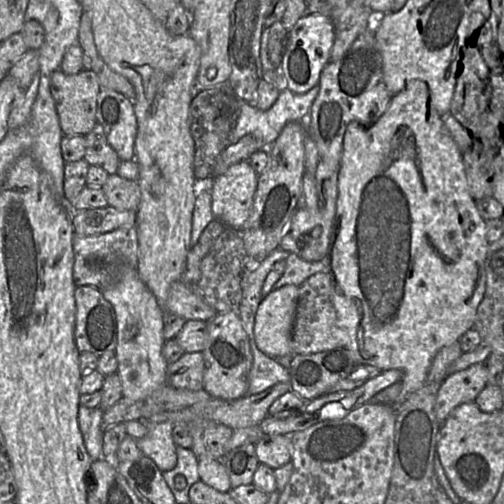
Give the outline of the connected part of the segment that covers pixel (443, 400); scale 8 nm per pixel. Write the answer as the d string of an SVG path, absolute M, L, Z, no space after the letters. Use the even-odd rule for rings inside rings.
M477 363L450 373L441 384L435 403L437 420L442 424L457 406L474 402L488 384L486 363Z

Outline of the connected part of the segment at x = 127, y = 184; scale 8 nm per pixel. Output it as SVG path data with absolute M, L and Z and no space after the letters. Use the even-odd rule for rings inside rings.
M113 174L108 176L101 189L109 206L117 210L138 210L141 200L138 181L127 180Z

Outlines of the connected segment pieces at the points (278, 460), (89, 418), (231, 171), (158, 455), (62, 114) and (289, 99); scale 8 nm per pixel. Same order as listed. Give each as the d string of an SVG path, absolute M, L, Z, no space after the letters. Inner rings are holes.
M264 435L255 443L259 463L277 469L291 462L291 439L284 435Z
M79 406L78 424L86 450L92 459L104 459L102 453L103 431L101 422L104 411L100 408Z
M248 161L228 167L209 182L211 209L215 218L241 231L249 217L258 183L258 174Z
M150 420L140 421L146 428L147 433L140 439L134 439L143 455L152 459L161 472L172 470L177 464L176 445L172 439L172 422L153 422Z
M58 69L51 75L50 91L64 136L85 136L92 131L97 124L97 100L101 91L99 79L94 71L83 69L77 74L68 75Z
M319 84L304 94L296 94L285 88L279 92L276 102L267 110L261 110L255 104L247 103L240 98L240 114L229 134L228 144L235 144L245 135L251 134L256 137L259 149L270 147L287 123L299 121L306 125L307 116L318 93Z

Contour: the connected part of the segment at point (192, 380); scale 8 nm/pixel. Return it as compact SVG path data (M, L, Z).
M185 352L176 362L169 363L166 370L168 385L199 391L203 385L204 359L201 352Z

